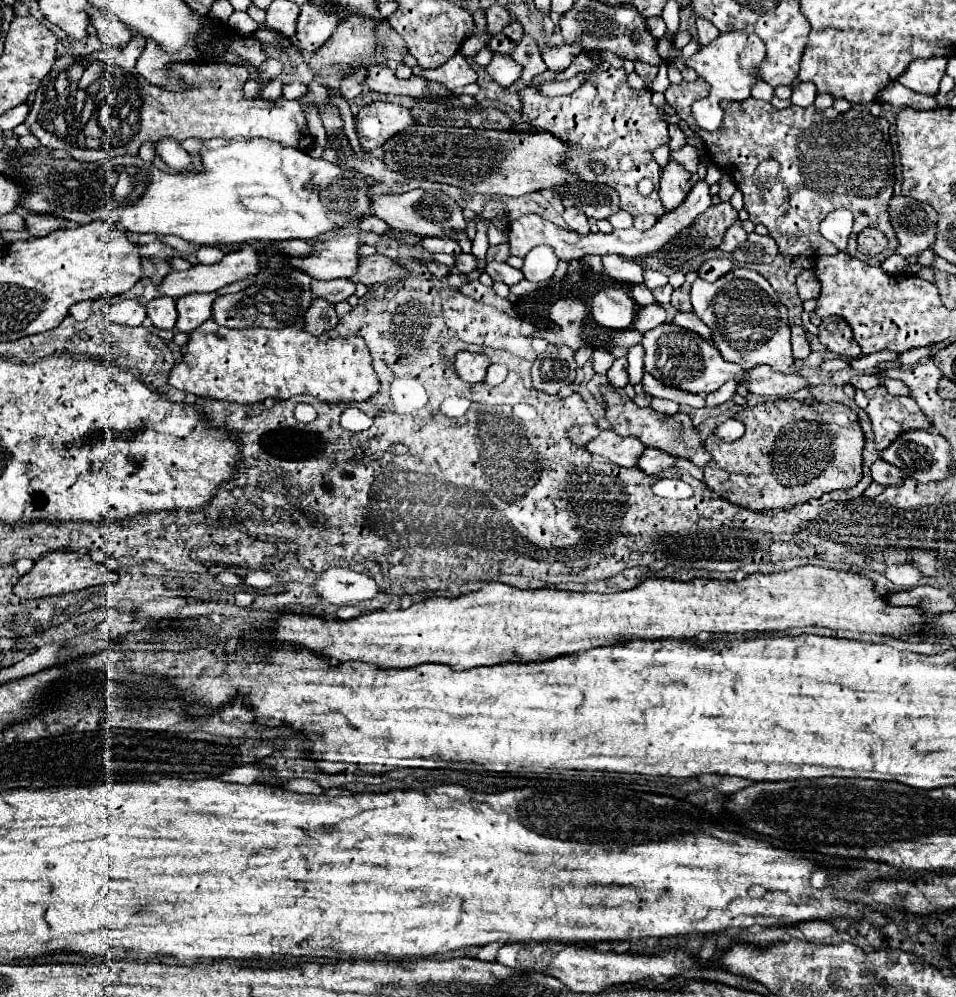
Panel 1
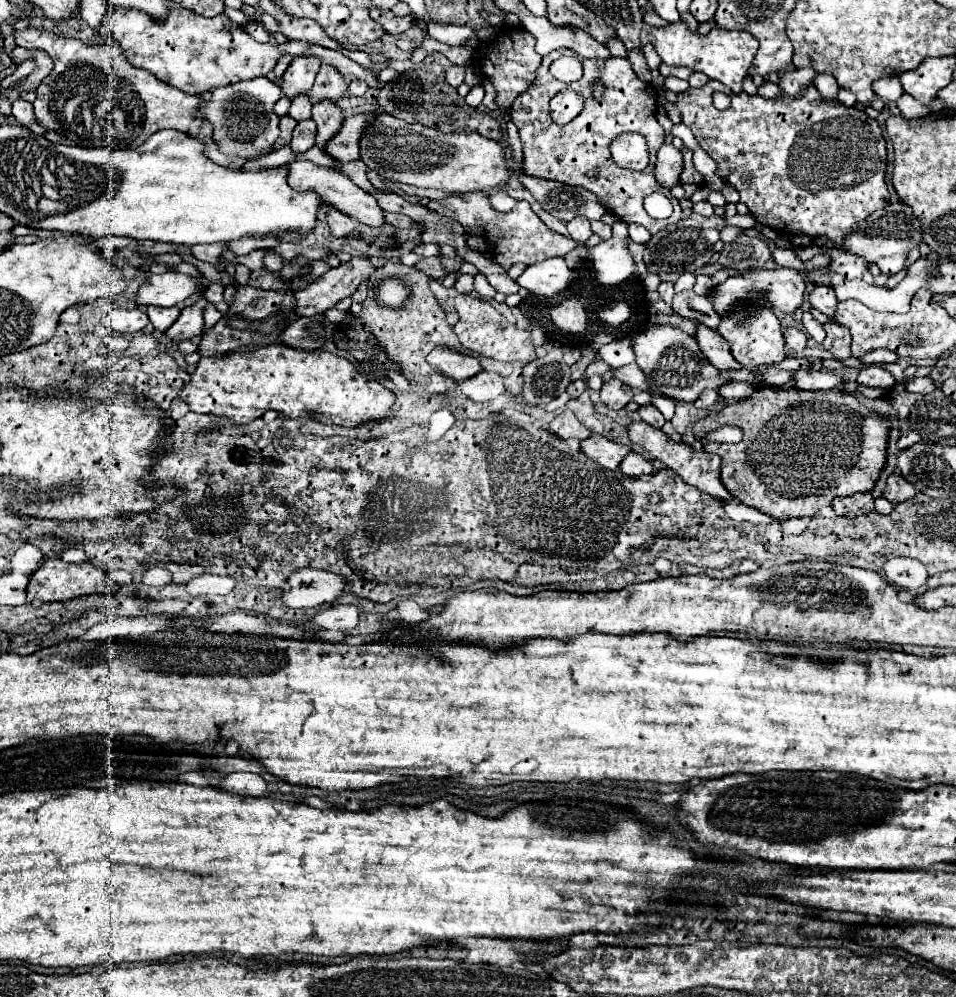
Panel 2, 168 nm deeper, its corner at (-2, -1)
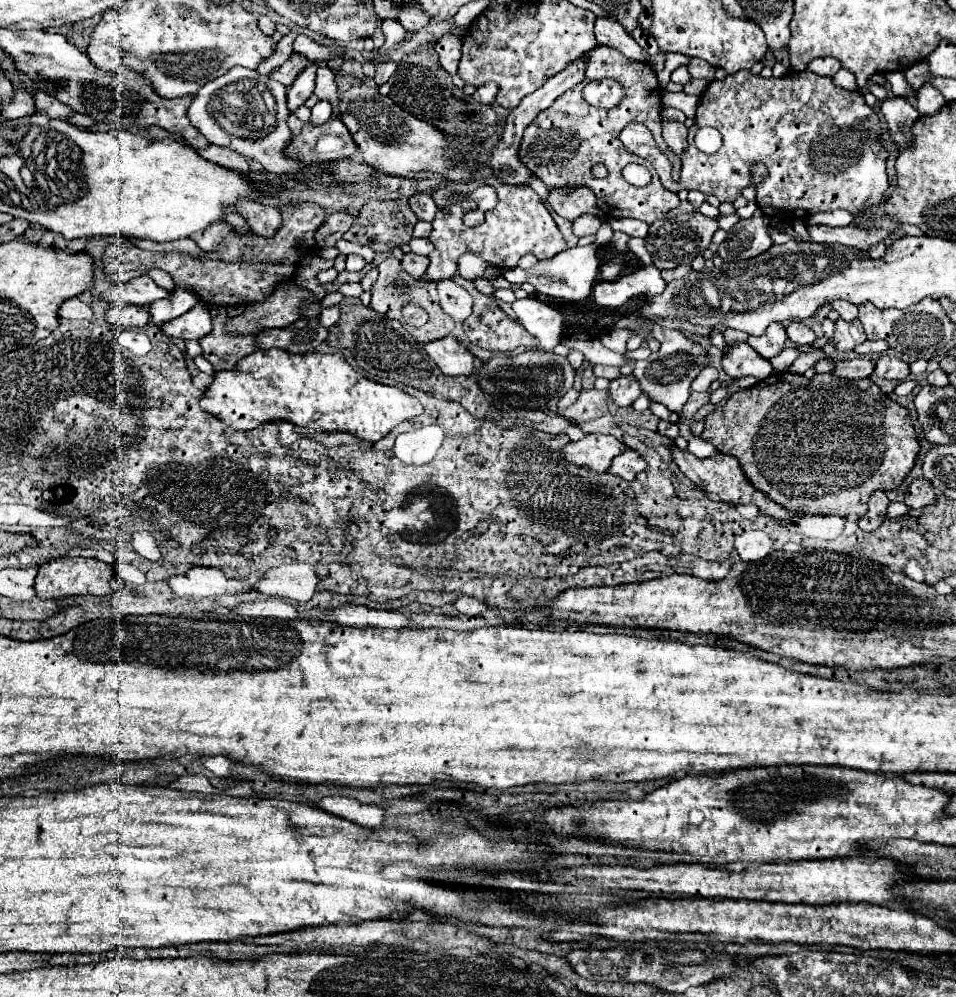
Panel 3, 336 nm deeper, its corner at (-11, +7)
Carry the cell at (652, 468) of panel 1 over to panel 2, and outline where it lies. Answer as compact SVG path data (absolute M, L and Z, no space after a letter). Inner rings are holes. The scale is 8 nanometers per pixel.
M629 452L619 464L619 470L629 478L641 478L641 476L649 476L653 472L653 466L647 462L645 456Z

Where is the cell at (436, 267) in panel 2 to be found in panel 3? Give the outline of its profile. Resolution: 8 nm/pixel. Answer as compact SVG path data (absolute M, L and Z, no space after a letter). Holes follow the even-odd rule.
M408 252L404 254L402 258L402 266L408 274L412 274L414 278L424 278L424 272L428 268L428 256L420 256L420 254L414 254L414 252Z

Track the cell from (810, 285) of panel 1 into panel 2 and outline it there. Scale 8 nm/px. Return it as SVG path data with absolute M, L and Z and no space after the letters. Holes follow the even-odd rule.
M815 286L811 290L811 294L809 294L809 302L811 302L813 308L817 308L825 316L833 318L835 308L837 308L837 300L835 300L835 294L831 292L831 288L827 288L827 286Z

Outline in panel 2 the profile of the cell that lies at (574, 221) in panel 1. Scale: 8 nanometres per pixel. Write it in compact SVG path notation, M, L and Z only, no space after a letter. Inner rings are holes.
M573 218L573 220L567 224L567 230L569 230L569 236L571 236L575 242L585 242L585 240L591 236L589 220L583 220L583 218Z

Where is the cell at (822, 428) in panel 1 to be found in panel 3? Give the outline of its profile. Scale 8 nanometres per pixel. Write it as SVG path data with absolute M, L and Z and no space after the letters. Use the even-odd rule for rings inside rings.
M774 372L772 376L760 380L756 386L746 388L746 390L738 390L734 392L726 404L718 406L716 410L712 410L706 418L704 418L704 432L700 434L702 438L710 440L716 450L720 452L728 452L730 456L734 456L740 466L742 472L746 474L746 478L750 480L750 484L764 492L770 500L774 500L776 504L788 508L790 512L802 512L802 514L824 514L824 516L848 516L848 514L856 514L856 516L864 516L866 514L866 504L868 498L874 490L894 490L902 484L904 476L912 470L914 462L916 462L916 454L920 450L918 440L916 440L916 432L912 428L912 420L906 408L902 408L900 404L896 404L894 400L890 400L886 394L880 392L880 388L870 380L870 378L862 378L862 380L844 380L844 378L836 378L834 374L814 374L814 378L806 378L800 374L792 374L792 372Z

